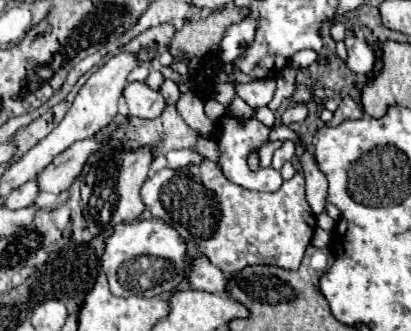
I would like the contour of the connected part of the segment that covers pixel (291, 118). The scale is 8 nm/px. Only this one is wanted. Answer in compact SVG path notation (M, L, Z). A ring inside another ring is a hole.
M296 104L296 106L290 106L290 108L282 114L282 122L284 122L284 124L304 122L306 116L308 116L308 106L306 106L306 104Z

